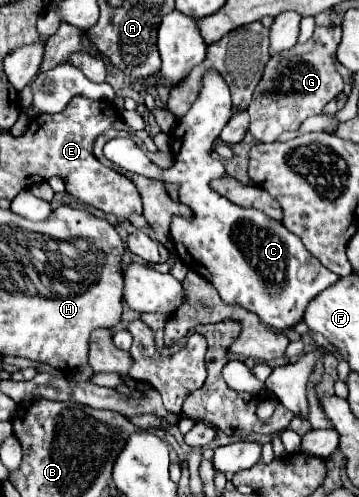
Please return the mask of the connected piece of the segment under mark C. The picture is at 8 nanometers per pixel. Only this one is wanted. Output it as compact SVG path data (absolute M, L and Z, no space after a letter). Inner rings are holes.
M224 79L206 81L190 111L180 117L170 133L174 165L160 169L129 137L117 137L104 145L104 155L114 164L144 177L178 185L180 203L192 209L192 217L176 216L170 224L170 235L180 261L210 281L224 303L240 305L260 317L270 329L286 331L302 321L304 309L312 297L336 283L340 277L330 273L302 241L280 221L268 215L230 203L210 189L210 181L226 174L220 161L212 157L212 143L232 115L232 99Z

